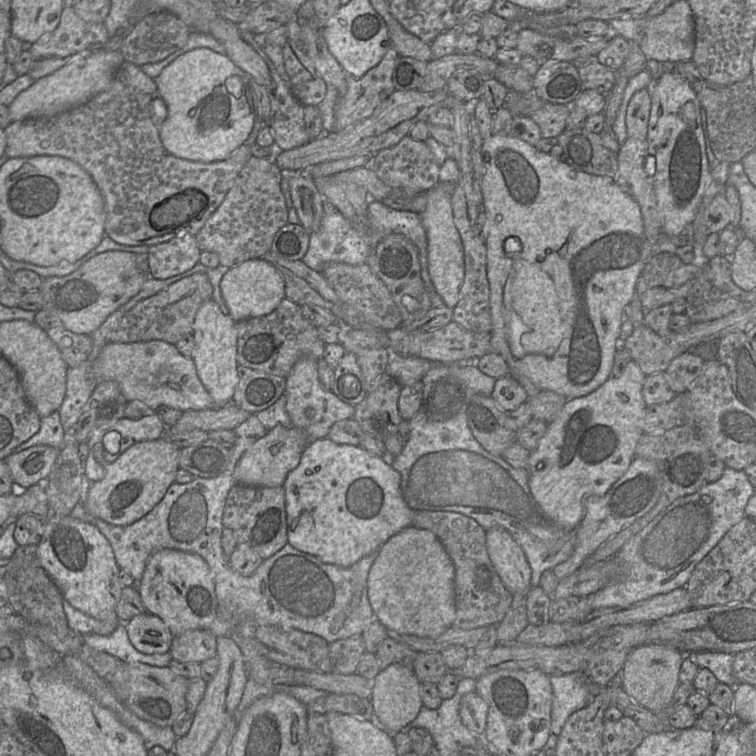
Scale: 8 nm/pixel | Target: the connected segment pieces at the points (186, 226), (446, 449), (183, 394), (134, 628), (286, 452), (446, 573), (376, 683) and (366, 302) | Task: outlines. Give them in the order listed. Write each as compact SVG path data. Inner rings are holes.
M125 61L117 71L110 86L104 92L98 94L87 103L53 117L27 118L24 120L12 122L8 127L4 129L6 134L5 155L9 158L29 158L43 155L57 155L70 159L83 167L91 175L93 181L103 195L106 211L106 220L104 226L105 235L108 235L116 243L127 246L147 245L150 247L156 244L167 242L179 235L191 234L195 236L202 229L208 218L221 205L230 187L233 185L234 180L251 157L250 147L244 143L239 146L227 159L211 163L190 161L173 156L165 149L160 139L159 124L156 121L155 115L155 112L158 112L158 106L154 105L154 108L152 107L152 102L155 98L157 98L157 96L157 84L155 80L145 74L141 70L140 66ZM198 193L204 194L207 197L207 202L203 202L203 209L201 209L198 213L194 213L194 205L191 205L191 196L194 199L199 199Z
M459 365L458 379L464 390L465 405L445 421L430 420L419 410L409 422L409 433L402 452L390 460L390 465L401 475L401 493L407 506L413 511L450 511L473 518L485 531L492 527L506 529L521 546L531 567L531 586L540 585L540 577L546 570L568 560L576 544L575 531L566 531L553 523L542 511L529 488L529 472L515 469L501 457L487 452L474 438L467 420L467 403L475 394L489 397L496 379L482 373L476 365Z
M162 340L133 343L107 343L94 361L92 378L97 382L108 380L115 381L128 402L141 401L153 410L163 405L183 412L216 408L213 398L208 393L197 374L193 359L182 355L174 344Z
M149 612L134 616L126 624L132 645L143 654L170 652L174 636L166 624Z
M280 425L274 427L241 456L234 469L235 482L257 487L283 487L288 473L299 465L302 453L309 443L307 434L299 428Z
M413 526L391 536L377 552L367 579L369 603L387 630L436 638L456 618L455 567L434 533Z
M391 664L377 674L372 680L371 703L374 718L390 735L403 731L418 715L422 704L420 681L413 668L401 664Z
M329 262L323 267L321 274L337 296L344 303L354 307L375 328L390 330L400 327L402 317L388 288L382 280L372 273L367 264L352 266Z

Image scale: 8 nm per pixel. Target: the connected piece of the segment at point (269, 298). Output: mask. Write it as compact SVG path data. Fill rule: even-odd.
M262 258L242 262L229 268L220 282L221 294L235 322L271 314L285 298L285 283L281 274Z

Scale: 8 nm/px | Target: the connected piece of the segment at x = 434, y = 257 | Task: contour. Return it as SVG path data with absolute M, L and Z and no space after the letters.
M438 183L426 192L427 204L420 213L427 236L427 266L432 284L444 305L454 308L458 302L460 287L464 279L463 246L453 221L451 195L455 183Z

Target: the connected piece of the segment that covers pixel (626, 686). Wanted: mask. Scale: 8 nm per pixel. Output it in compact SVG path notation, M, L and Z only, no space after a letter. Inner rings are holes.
M646 643L634 648L623 666L622 688L639 705L657 713L672 700L680 683L679 672L685 654L669 644Z

